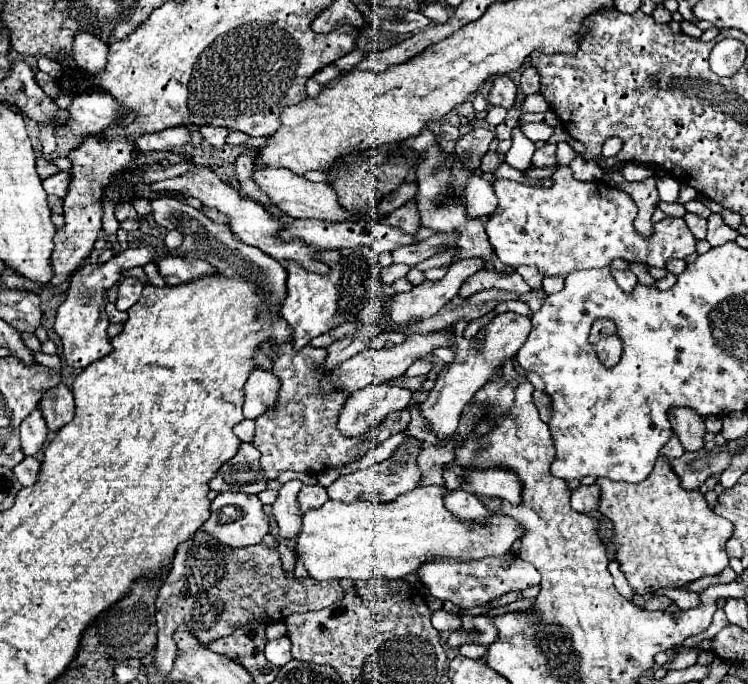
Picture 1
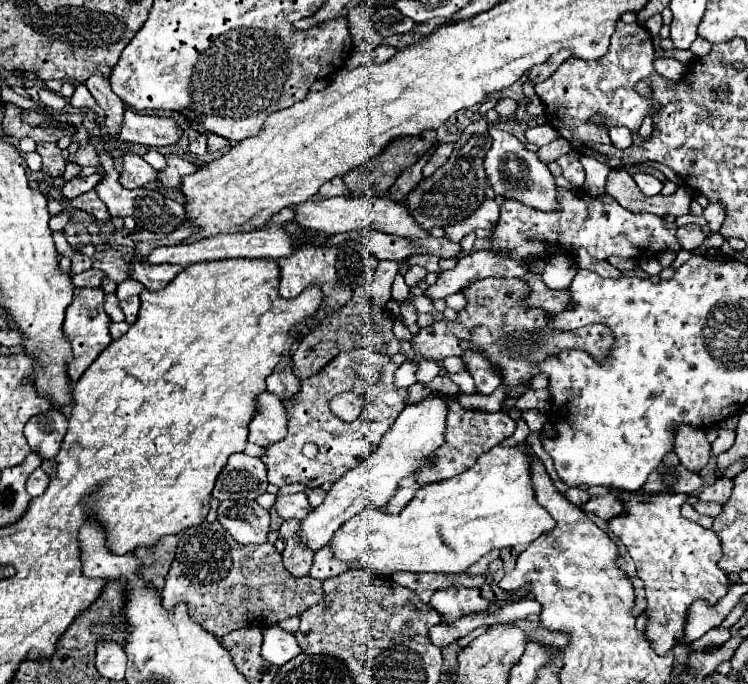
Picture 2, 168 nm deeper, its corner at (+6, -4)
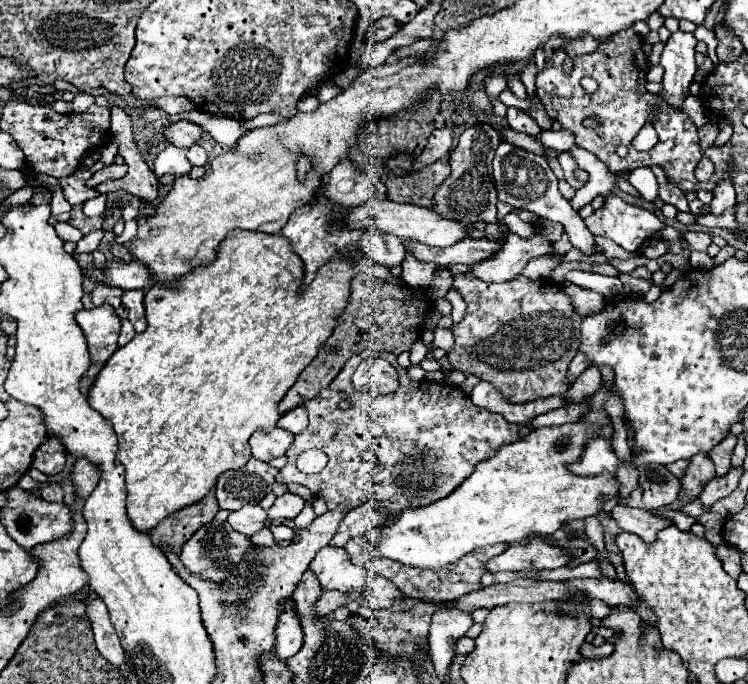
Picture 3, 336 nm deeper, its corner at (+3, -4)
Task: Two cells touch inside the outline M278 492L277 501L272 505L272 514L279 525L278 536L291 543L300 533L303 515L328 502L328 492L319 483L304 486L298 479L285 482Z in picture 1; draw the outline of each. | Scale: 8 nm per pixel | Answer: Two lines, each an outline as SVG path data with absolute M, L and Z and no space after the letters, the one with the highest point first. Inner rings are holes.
M301 480L285 482L278 491L277 501L272 505L272 514L279 525L279 537L289 543L300 533L303 515L297 502L298 492L303 487Z
M319 483L301 487L297 497L299 511L304 515L306 511L319 509L319 507L323 506L328 500L327 489L320 486Z

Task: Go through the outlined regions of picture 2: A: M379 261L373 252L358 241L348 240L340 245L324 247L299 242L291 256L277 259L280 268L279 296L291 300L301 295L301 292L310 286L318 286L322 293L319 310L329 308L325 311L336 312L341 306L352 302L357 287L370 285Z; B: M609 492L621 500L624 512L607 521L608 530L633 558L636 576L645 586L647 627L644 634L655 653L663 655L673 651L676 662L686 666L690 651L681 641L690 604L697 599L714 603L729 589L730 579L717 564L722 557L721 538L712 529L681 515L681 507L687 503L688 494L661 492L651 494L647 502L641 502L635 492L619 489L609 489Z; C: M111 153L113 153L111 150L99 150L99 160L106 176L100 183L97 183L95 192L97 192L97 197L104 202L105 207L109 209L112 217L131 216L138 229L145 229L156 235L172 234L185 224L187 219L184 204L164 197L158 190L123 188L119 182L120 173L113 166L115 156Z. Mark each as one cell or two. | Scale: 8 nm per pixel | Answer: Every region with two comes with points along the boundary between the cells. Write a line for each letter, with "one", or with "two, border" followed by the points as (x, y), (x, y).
A: one
B: one
C: one

